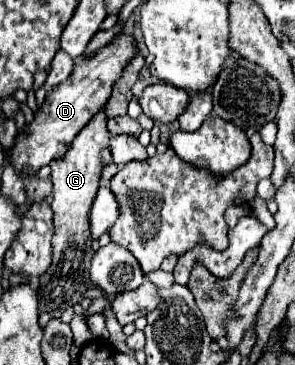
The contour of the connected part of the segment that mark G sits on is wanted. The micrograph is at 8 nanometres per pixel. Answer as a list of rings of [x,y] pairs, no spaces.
[[[98,112],[74,138],[70,150],[64,158],[50,164],[52,168],[52,210],[54,210],[54,236],[52,236],[52,264],[46,274],[40,276],[38,286],[38,302],[40,312],[48,312],[50,316],[60,316],[66,308],[80,302],[86,294],[90,278],[88,278],[88,262],[92,260],[94,250],[90,248],[92,240],[88,238],[88,206],[92,206],[92,198],[96,196],[96,188],[100,184],[100,152],[108,148],[110,132],[106,128],[104,112]]]

